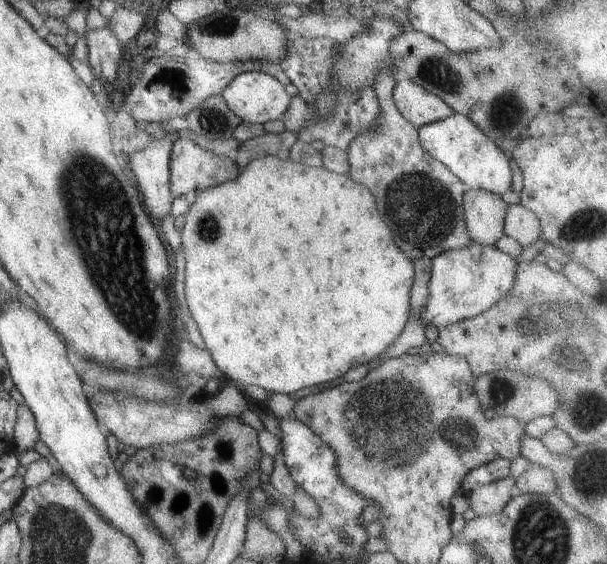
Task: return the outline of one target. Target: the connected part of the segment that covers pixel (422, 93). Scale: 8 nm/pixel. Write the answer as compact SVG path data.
M409 77L395 82L392 98L398 112L416 129L444 120L453 113L441 98L413 83Z

